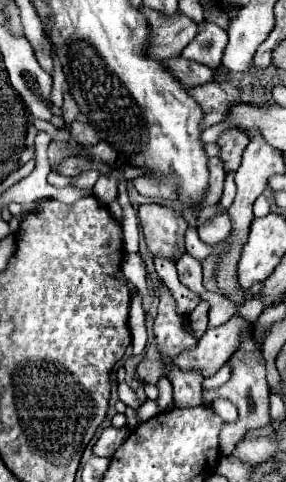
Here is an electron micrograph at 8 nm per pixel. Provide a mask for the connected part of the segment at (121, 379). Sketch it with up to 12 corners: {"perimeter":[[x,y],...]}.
{"perimeter":[[117,370],[118,397],[138,409],[134,391],[126,385],[126,370]]}

